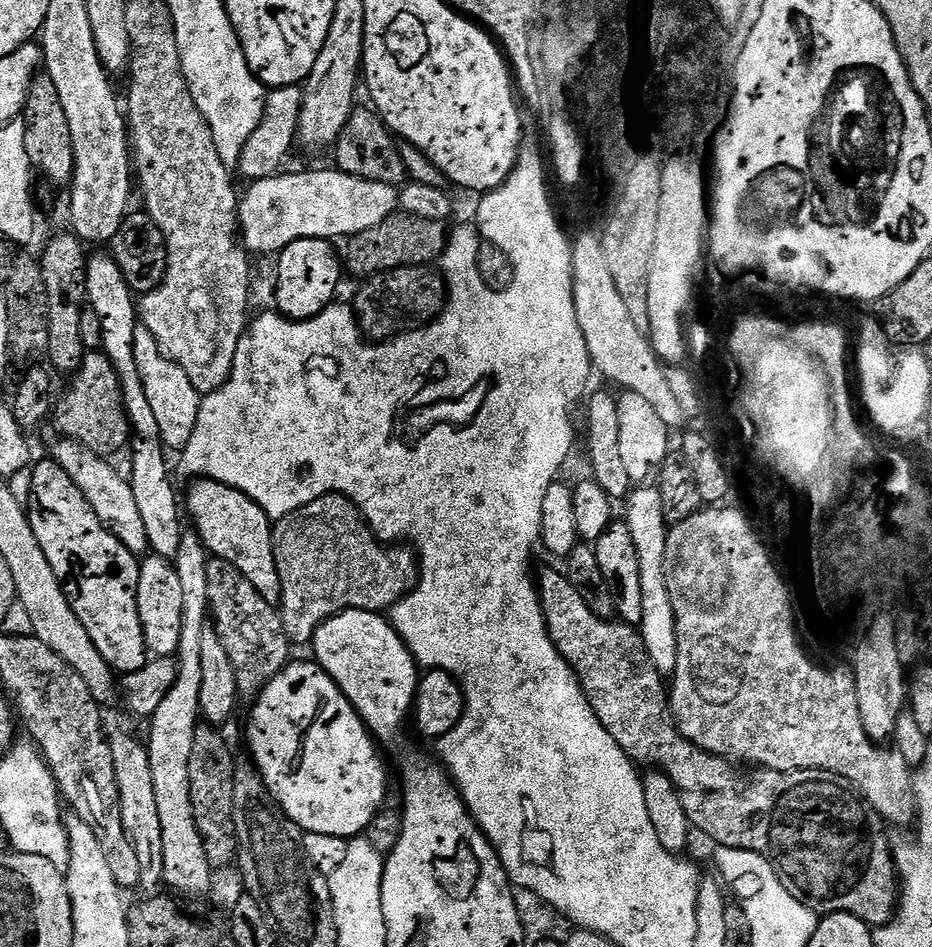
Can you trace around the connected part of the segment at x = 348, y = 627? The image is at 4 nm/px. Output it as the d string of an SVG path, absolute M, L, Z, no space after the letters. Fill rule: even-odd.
M347 608L334 618L327 620L316 631L310 645L311 651L316 651L315 663L319 664L328 677L336 682L342 694L354 706L354 710L364 719L368 731L385 749L392 748L404 740L404 723L409 723L410 713L416 703L418 691L418 665L412 657L411 650L404 644L391 623L379 612L354 610Z

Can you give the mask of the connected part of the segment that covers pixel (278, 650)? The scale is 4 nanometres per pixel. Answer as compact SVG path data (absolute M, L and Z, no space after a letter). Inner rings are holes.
M215 558L208 562L208 606L216 632L221 636L236 670L236 691L248 702L255 701L260 691L290 663L290 641L281 613L266 602L254 586L250 586L248 579L234 565Z

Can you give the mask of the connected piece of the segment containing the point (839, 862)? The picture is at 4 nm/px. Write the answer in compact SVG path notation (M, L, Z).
M544 568L541 572L539 569L538 587L540 589L540 604L543 606L544 616L548 618L548 632L552 636L552 641L556 643L556 649L560 651L562 658L575 672L576 677L580 679L580 685L584 688L586 698L590 702L598 722L602 722L602 726L606 726L606 730L610 730L610 738L614 738L614 742L618 742L618 746L622 746L622 750L633 762L640 766L649 764L647 766L649 769L663 772L664 775L670 778L670 782L674 782L674 786L678 790L678 799L682 802L682 810L686 810L688 823L692 825L699 835L701 832L702 835L709 836L714 843L720 844L719 847L721 849L737 848L747 852L757 852L759 856L766 857L772 864L772 869L778 874L782 886L786 886L786 890L790 890L790 894L794 898L798 898L798 902L802 902L812 912L817 914L848 912L851 916L858 917L860 921L873 929L878 929L883 924L890 923L892 917L896 915L898 907L898 873L896 870L894 844L888 841L887 830L889 831L889 829L886 827L885 821L874 815L872 809L868 806L868 801L859 792L855 791L847 780L844 780L838 774L823 772L822 770L798 770L797 772L756 770L753 771L756 772L753 776L740 776L739 770L736 769L739 767L731 759L716 756L712 752L702 750L697 744L690 742L677 730L672 719L670 692L666 687L665 677L661 676L660 671L654 666L654 662L650 660L650 654L642 642L639 631L633 625L617 622L615 619L604 620L593 608L586 606L586 601L583 600L582 594L578 594L576 587L569 582L567 575L561 569L560 572L556 568Z

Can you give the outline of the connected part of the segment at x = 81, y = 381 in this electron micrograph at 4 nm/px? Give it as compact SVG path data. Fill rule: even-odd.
M89 351L73 380L76 381L69 386L68 393L61 400L59 397L54 408L54 421L56 420L57 426L64 431L61 433L80 441L92 452L112 454L108 452L116 452L119 448L127 449L133 435L132 426L121 399L120 380L104 352Z

